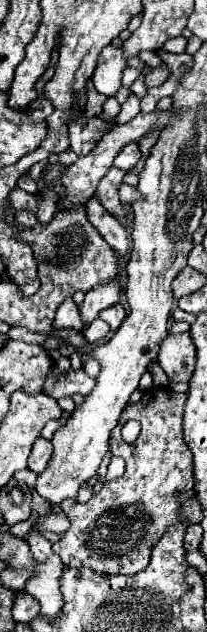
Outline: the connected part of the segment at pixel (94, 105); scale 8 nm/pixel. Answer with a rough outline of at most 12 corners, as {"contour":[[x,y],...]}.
{"contour":[[87,85],[87,105],[83,115],[93,117],[101,113],[107,97]]}

